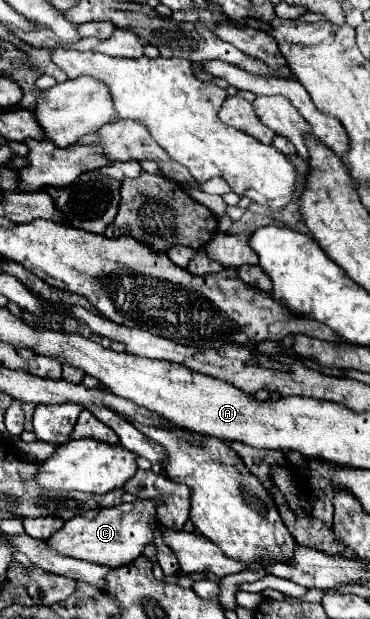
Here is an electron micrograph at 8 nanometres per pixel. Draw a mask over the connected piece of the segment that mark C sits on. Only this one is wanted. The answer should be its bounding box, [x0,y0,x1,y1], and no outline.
[47,500,157,568]

